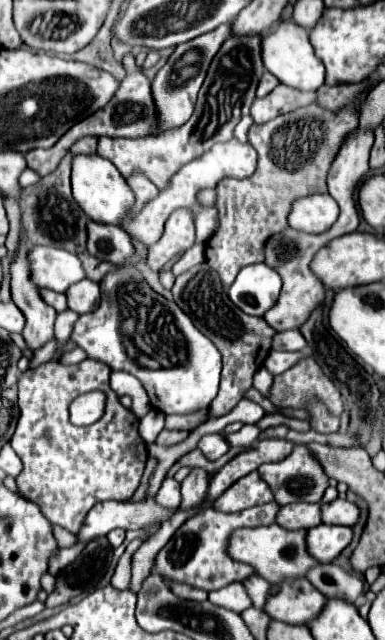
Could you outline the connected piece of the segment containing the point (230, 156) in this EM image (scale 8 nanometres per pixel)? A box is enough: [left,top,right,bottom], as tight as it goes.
[124,140,258,244]

